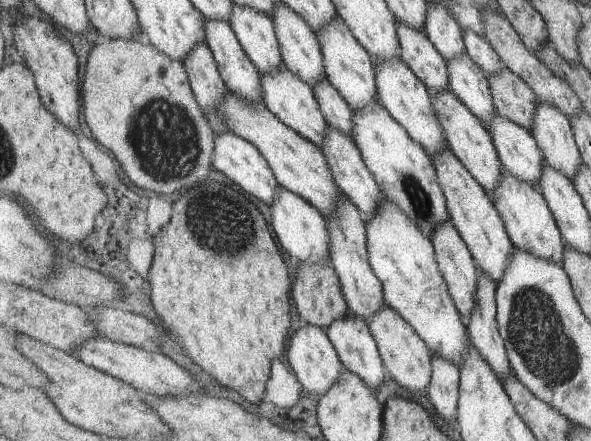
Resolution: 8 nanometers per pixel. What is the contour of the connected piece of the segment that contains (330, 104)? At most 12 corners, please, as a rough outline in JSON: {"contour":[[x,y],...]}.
{"contour":[[326,77],[314,93],[328,124],[345,136],[352,108]]}

